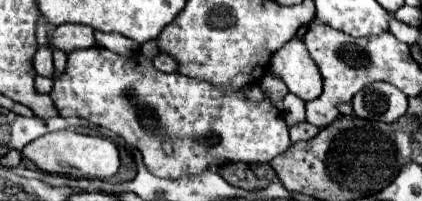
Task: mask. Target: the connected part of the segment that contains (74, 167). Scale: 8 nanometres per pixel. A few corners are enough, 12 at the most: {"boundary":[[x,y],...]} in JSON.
{"boundary":[[48,133],[22,149],[40,171],[108,179],[118,149],[102,137]]}

